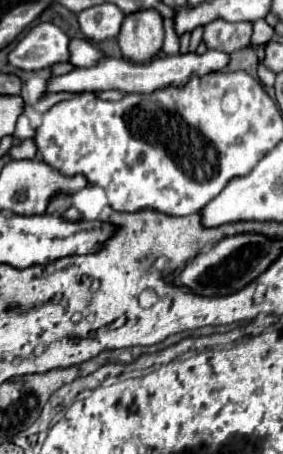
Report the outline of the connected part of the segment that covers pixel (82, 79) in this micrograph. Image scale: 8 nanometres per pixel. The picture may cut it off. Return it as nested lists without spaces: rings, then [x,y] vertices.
[[[207,49],[205,53],[185,53],[185,55],[173,55],[173,57],[157,57],[149,63],[133,63],[127,59],[113,59],[105,57],[99,61],[99,65],[89,69],[75,69],[67,75],[51,77],[47,81],[47,91],[101,91],[101,89],[119,89],[125,93],[153,93],[157,89],[165,87],[183,87],[191,77],[203,77],[209,73],[217,73],[229,65],[229,53],[223,53],[219,49]]]

